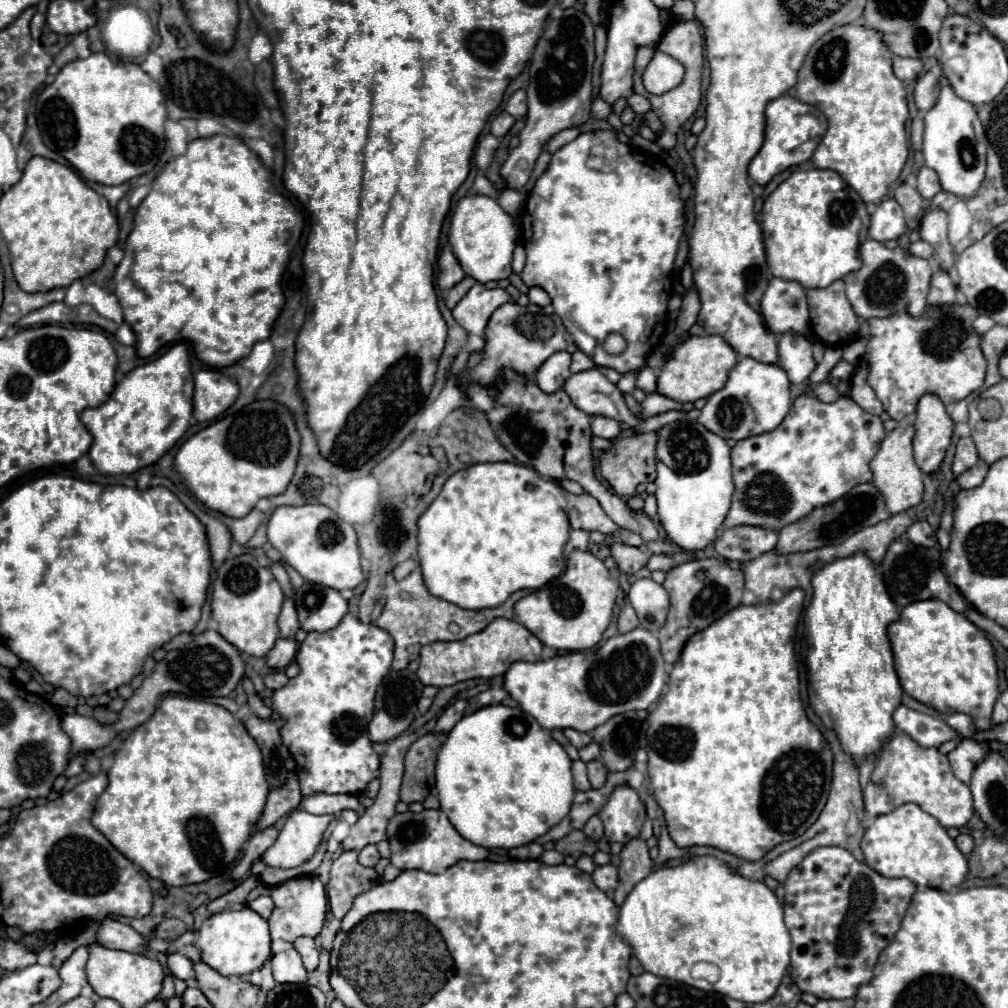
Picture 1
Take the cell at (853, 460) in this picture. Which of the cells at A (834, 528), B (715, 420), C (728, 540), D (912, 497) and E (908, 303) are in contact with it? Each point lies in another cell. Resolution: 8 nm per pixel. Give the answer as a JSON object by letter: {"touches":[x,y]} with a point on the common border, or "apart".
{"A":{"touches":[825,504]},"B":{"touches":[773,428]},"C":{"touches":[751,525]},"D":{"touches":[873,457]},"E":"apart"}

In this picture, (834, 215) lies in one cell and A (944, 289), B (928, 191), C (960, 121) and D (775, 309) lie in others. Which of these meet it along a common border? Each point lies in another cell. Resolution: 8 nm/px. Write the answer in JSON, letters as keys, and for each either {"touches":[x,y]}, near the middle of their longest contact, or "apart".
{"A":"apart","B":"apart","C":"apart","D":{"touches":[790,280]}}

